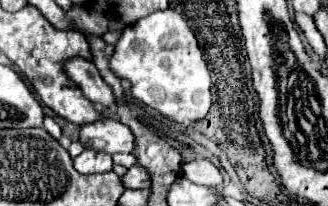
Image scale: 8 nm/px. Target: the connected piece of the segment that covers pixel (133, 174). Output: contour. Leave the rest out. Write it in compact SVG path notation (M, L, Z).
M131 166L127 170L125 176L121 176L121 184L125 184L125 188L149 188L149 174L141 168L141 166Z

